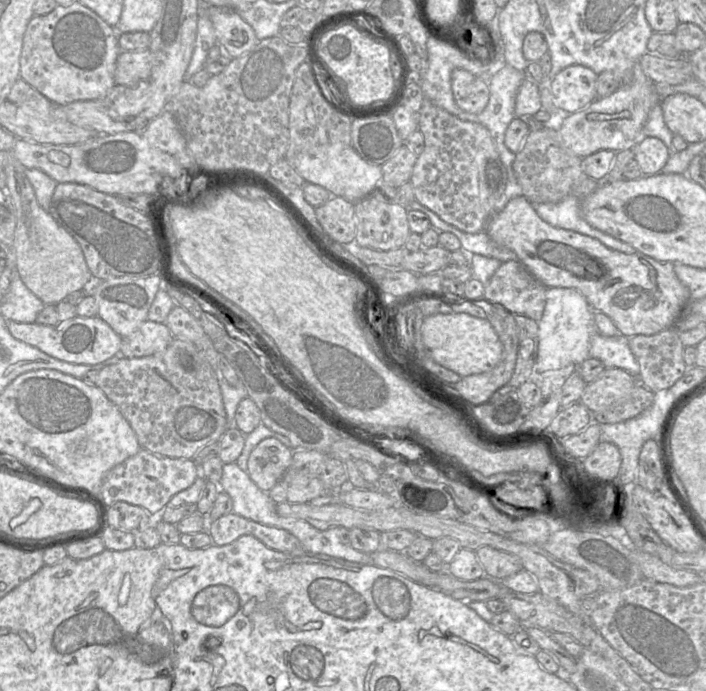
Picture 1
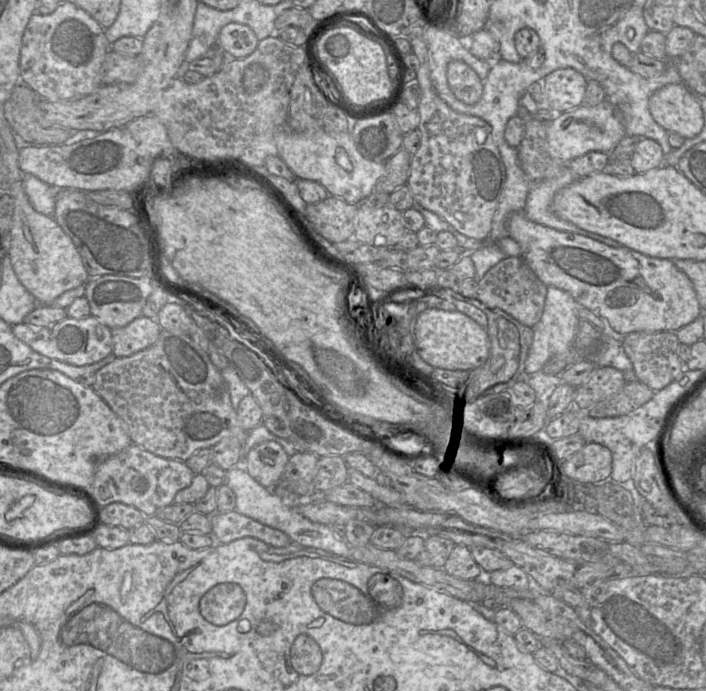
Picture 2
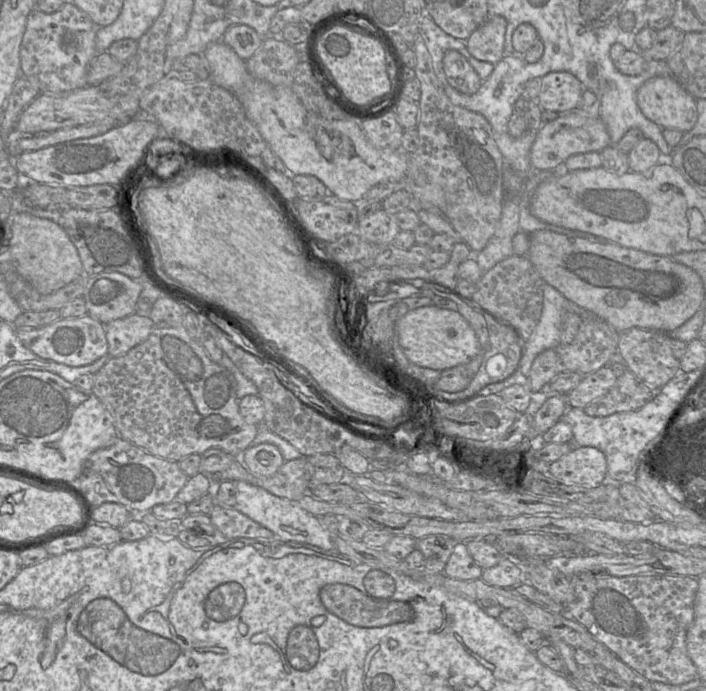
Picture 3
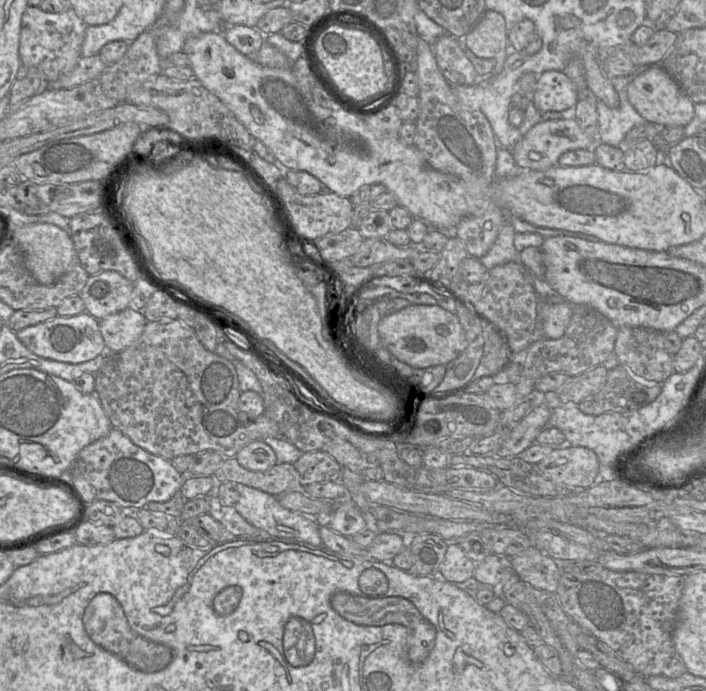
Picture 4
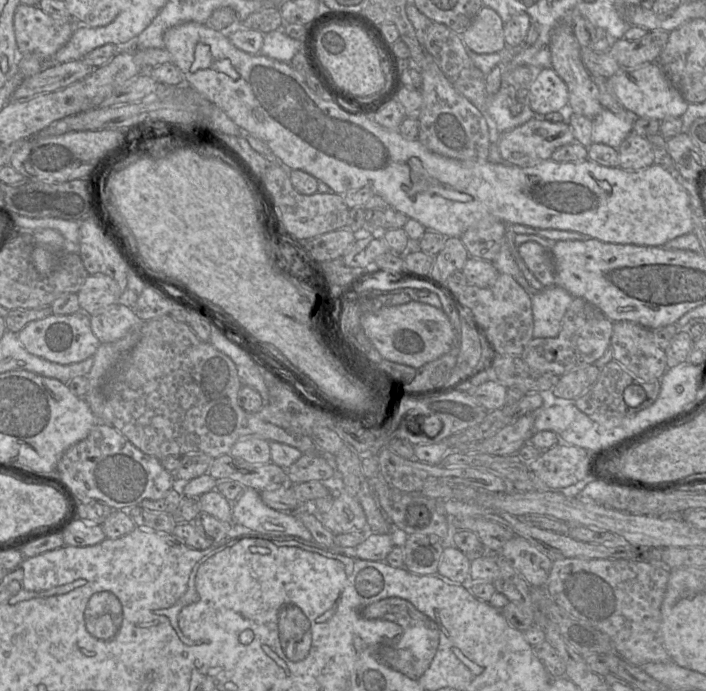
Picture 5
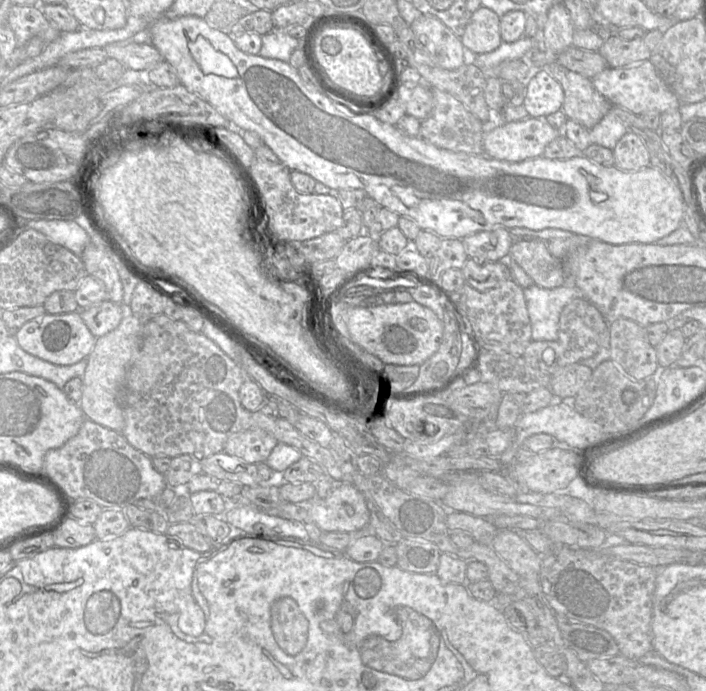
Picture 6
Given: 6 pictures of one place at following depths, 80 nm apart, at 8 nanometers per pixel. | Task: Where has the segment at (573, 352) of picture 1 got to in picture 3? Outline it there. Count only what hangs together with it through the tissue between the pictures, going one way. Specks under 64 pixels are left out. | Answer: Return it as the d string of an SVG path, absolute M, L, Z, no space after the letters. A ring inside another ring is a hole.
M544 283L543 308L540 320L525 342L520 359L520 371L528 377L533 361L543 351L560 344L561 323L565 297L554 287Z

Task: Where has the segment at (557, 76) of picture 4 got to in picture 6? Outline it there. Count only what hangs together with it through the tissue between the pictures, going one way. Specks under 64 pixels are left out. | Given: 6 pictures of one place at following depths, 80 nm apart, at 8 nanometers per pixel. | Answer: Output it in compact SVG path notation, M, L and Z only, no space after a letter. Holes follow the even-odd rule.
M541 69L526 86L523 106L530 117L545 118L562 109L564 91L561 84Z

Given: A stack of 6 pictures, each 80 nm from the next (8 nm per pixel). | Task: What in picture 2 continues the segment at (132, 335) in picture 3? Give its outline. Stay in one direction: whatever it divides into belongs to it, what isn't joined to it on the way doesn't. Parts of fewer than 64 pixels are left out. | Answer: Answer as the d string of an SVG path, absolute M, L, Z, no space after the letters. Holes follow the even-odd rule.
M143 315L122 328L111 329L113 354L120 358L144 350L157 341L161 330L157 320Z

